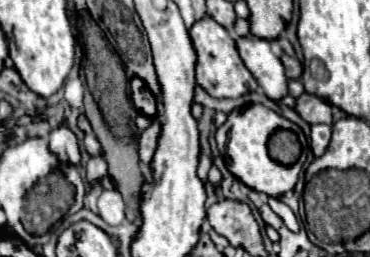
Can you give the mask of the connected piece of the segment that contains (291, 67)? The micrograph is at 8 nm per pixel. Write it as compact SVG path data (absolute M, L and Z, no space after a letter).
M281 56L281 62L285 66L285 72L287 72L287 78L295 78L299 80L301 78L301 72L303 72L303 66L297 58L291 58L291 56Z

